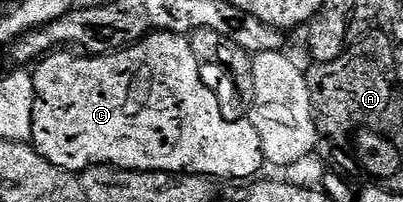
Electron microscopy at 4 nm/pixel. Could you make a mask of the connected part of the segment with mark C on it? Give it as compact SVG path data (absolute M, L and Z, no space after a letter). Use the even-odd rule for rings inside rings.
M153 31L137 43L112 51L115 51L112 55L99 55L96 59L74 59L69 53L70 50L56 49L38 64L39 68L34 68L35 104L33 105L33 129L31 130L30 142L40 159L47 159L61 169L76 173L82 173L89 167L114 165L123 167L126 171L161 171L175 177L182 174L202 175L215 181L218 179L247 179L246 181L251 181L260 174L258 171L265 167L265 160L261 149L261 137L257 137L257 129L250 121L230 123L223 116L223 111L219 108L218 97L207 88L207 83L203 80L203 71L199 68L201 60L195 54L195 48L191 46L191 40L188 36L175 35L172 31Z

